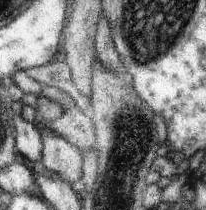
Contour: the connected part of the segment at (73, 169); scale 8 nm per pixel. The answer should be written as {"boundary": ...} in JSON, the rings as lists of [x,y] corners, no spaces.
{"boundary":[[[40,128],[39,132],[43,143],[41,162],[44,169],[58,173],[70,184],[83,179],[82,151],[46,128]]]}

